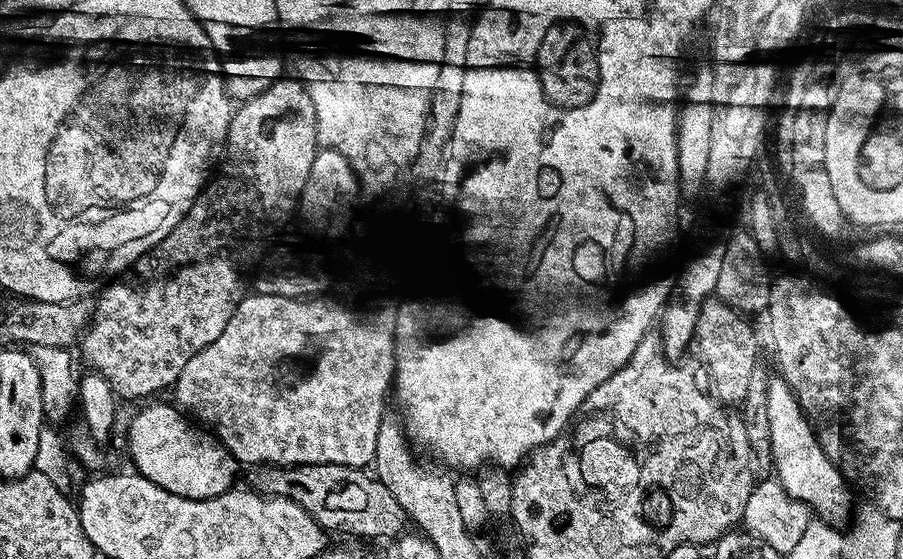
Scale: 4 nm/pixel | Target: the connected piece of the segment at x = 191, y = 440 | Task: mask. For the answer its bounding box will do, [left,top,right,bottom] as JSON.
[128,402,240,500]

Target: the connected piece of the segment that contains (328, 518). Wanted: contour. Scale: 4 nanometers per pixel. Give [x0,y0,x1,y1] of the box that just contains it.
[248,464,410,541]

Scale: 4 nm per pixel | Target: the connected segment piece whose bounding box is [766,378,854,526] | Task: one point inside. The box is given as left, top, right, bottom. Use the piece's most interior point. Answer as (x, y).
(799, 463)

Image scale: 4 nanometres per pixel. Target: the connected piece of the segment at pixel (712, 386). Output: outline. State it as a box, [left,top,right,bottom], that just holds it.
[695,298,757,405]

